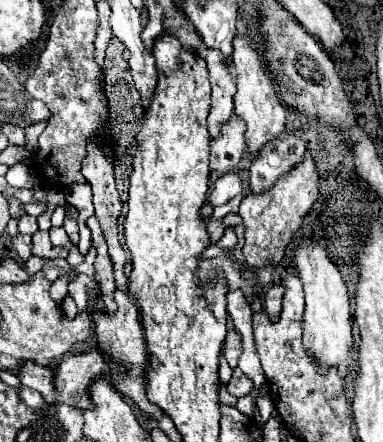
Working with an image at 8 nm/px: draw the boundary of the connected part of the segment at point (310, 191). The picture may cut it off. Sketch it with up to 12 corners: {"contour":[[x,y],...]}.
{"contour":[[310,154],[240,204],[244,260],[280,266],[318,196]]}

